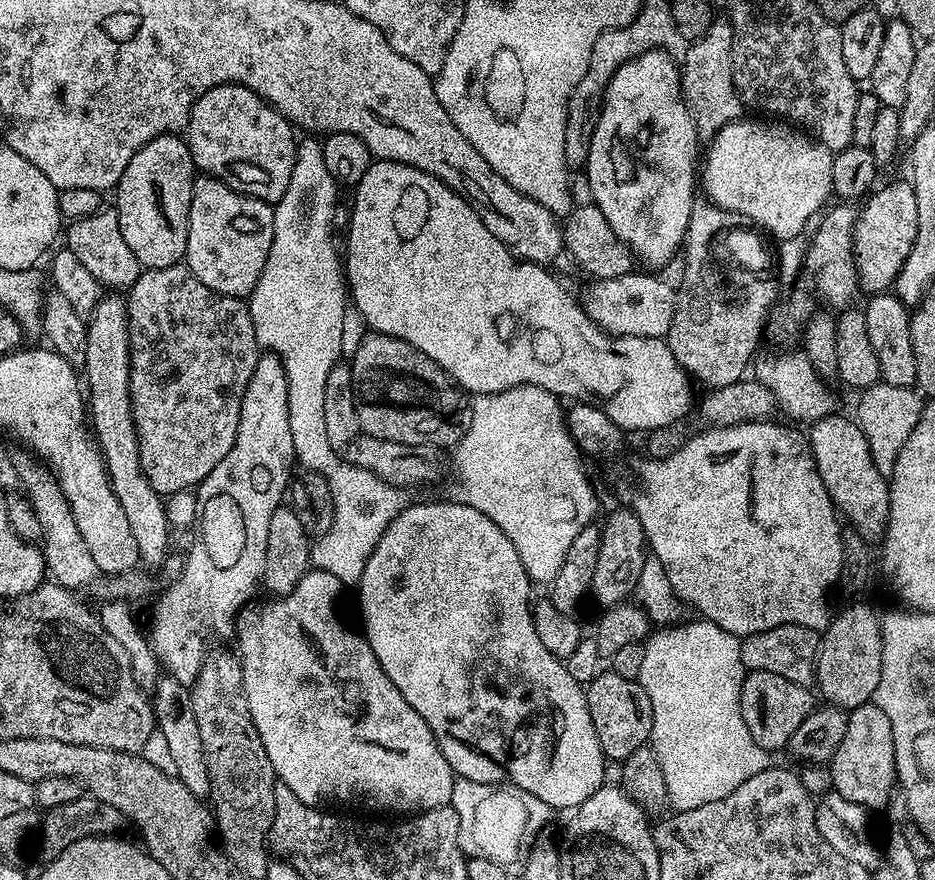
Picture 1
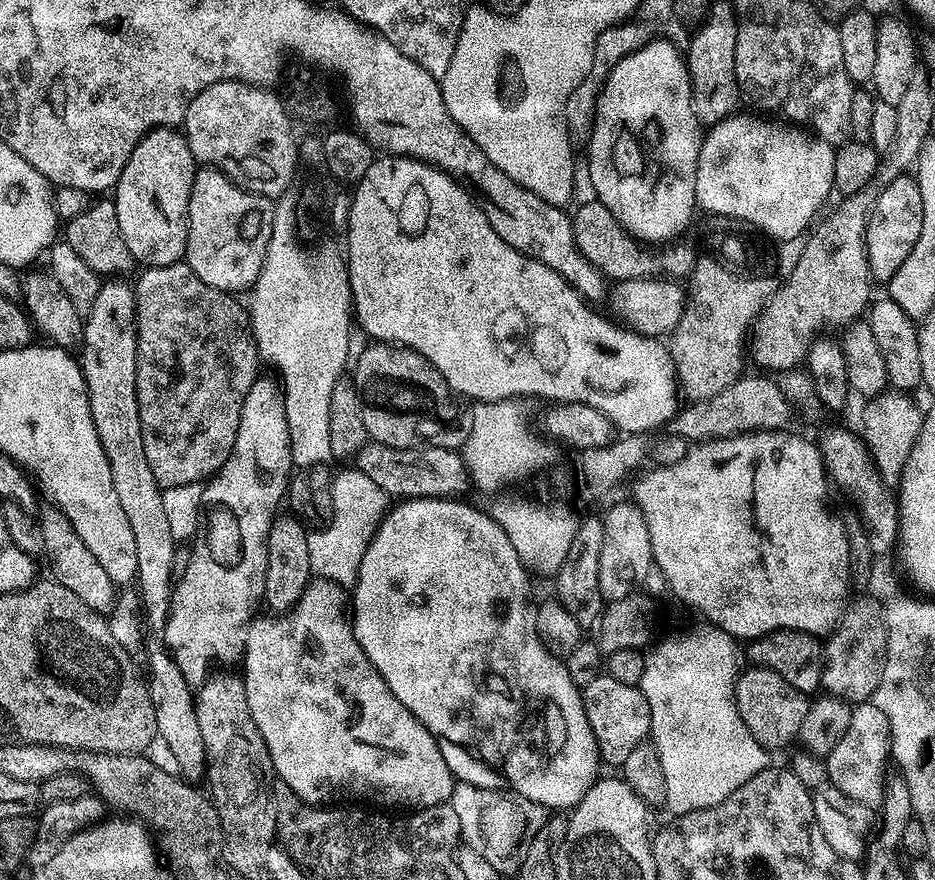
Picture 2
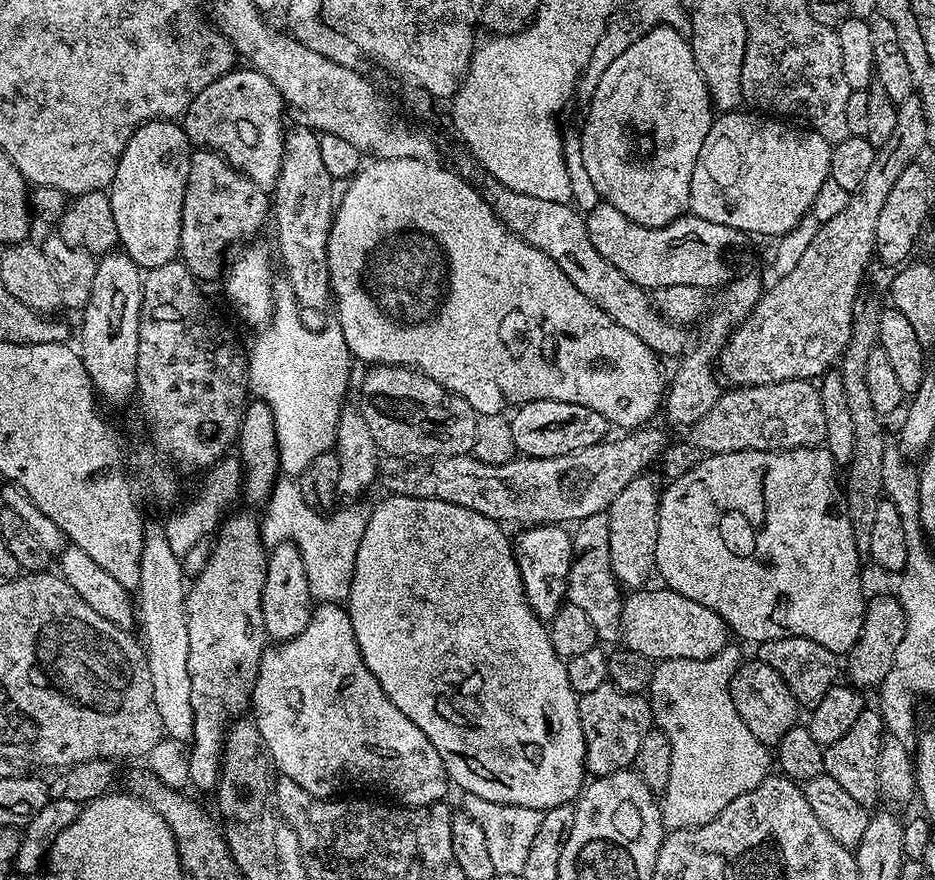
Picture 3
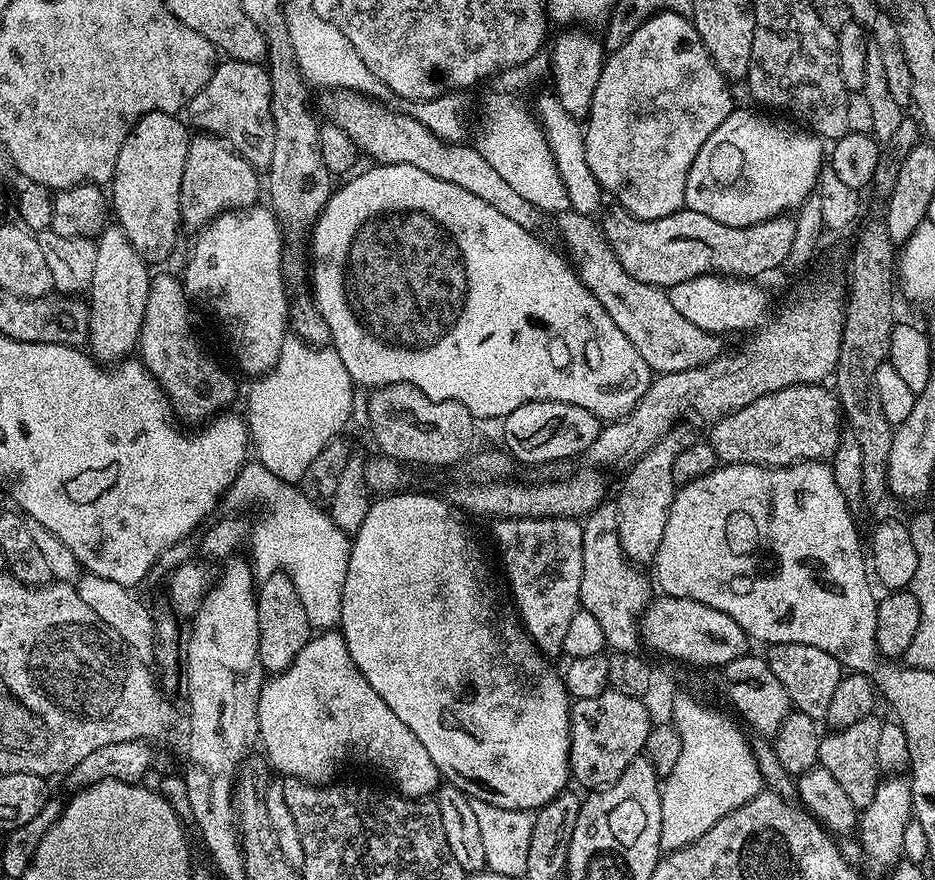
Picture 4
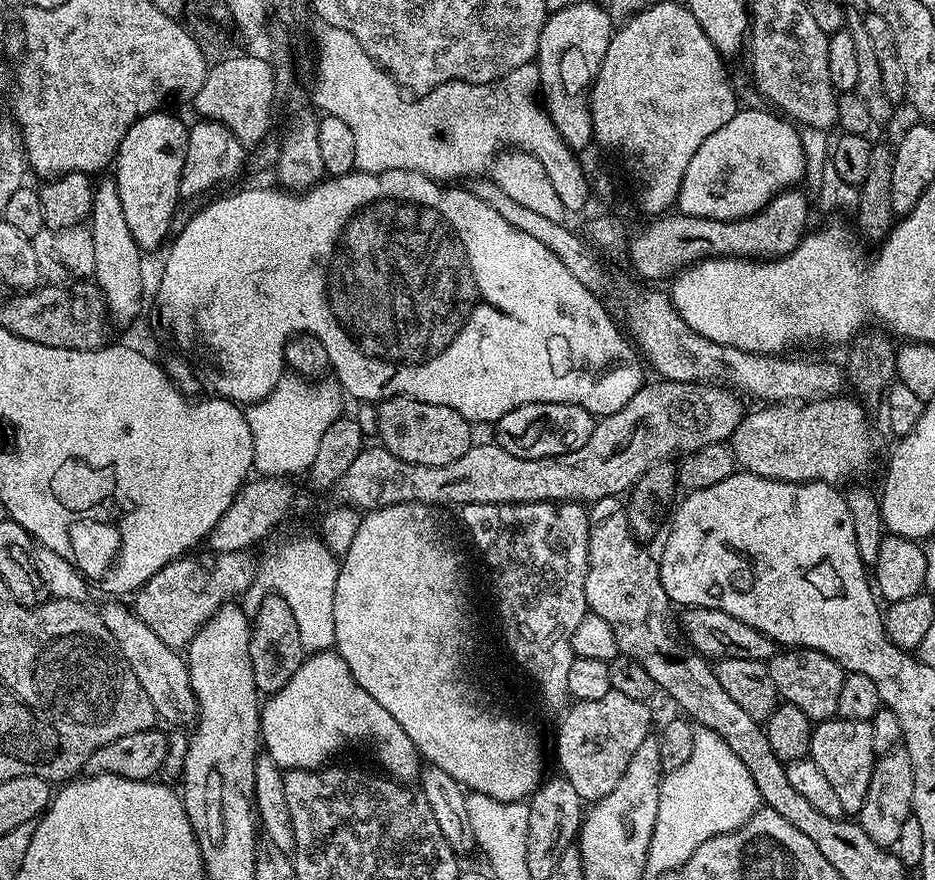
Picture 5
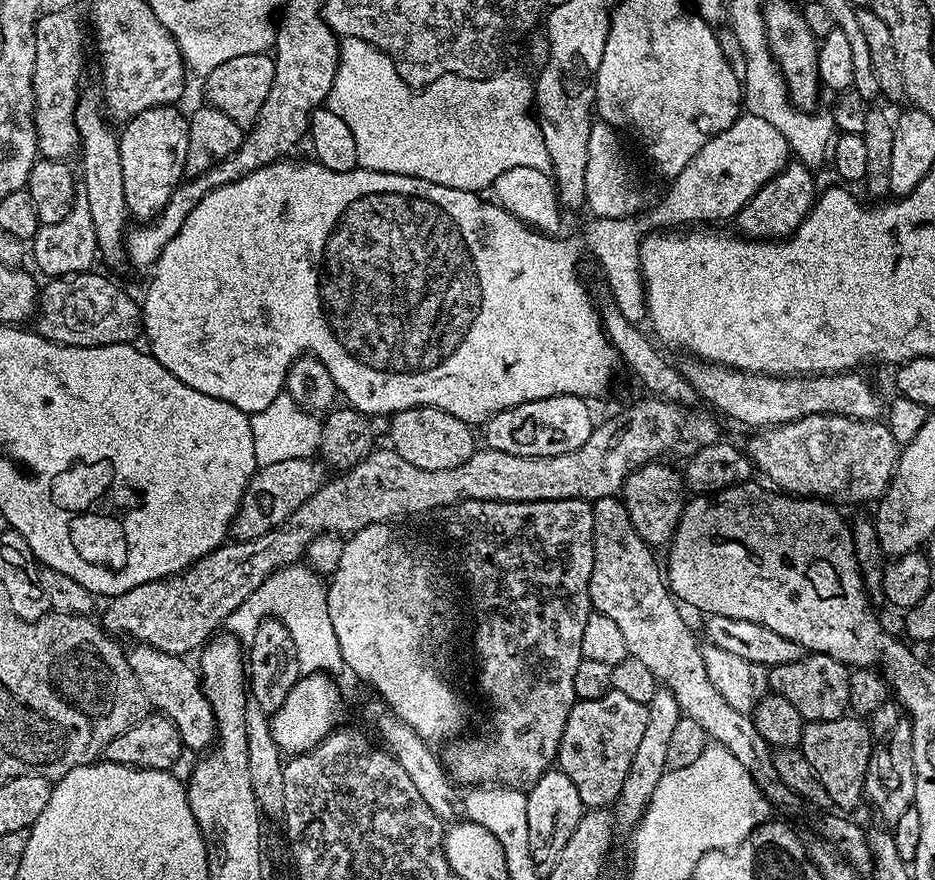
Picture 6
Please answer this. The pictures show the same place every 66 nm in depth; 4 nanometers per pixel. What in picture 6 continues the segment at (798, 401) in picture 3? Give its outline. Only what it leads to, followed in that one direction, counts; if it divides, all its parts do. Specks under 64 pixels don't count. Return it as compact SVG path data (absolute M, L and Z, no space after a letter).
M807 415L793 423L780 424L755 431L745 453L753 467L770 478L783 493L800 498L827 499L843 504L875 503L883 497L894 476L900 445L880 420L858 420L842 415Z

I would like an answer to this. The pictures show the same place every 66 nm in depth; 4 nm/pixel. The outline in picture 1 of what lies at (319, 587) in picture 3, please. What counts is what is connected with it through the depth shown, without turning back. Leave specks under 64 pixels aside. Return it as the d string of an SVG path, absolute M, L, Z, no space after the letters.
M343 459L336 468L332 468L332 476L336 476L336 484L328 484L334 498L334 522L324 536L312 544L312 564L326 574L334 574L341 585L360 584L362 570L382 534L390 526L390 522L406 507L405 493L401 489L379 480L370 470L355 468Z

